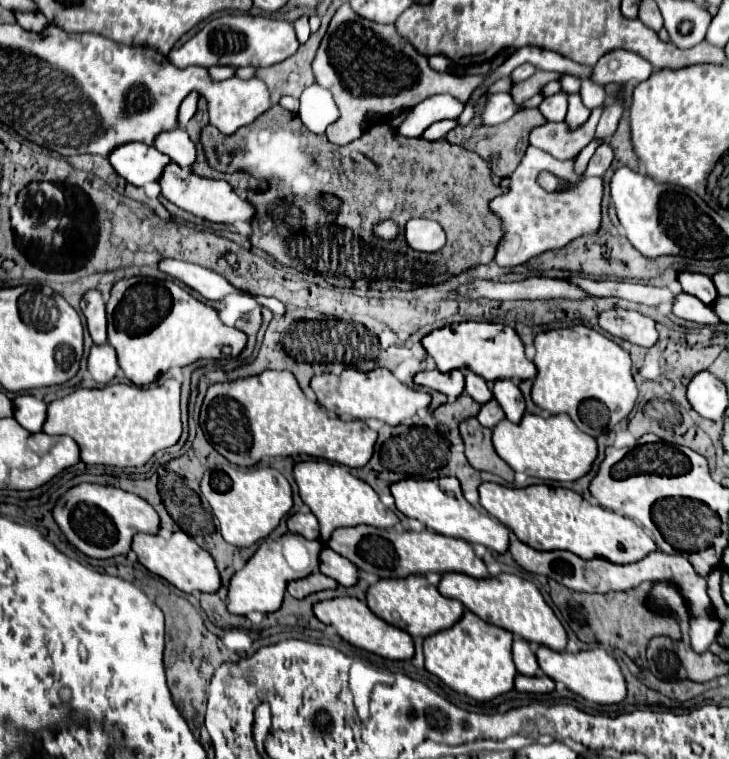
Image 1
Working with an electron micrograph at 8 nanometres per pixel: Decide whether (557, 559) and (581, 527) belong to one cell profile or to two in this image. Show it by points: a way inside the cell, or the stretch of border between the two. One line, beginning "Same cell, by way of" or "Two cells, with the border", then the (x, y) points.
Two cells, with the border (522, 542), (531, 546), (534, 550), (567, 550), (577, 554), (580, 558), (605, 558), (610, 562), (622, 565)

